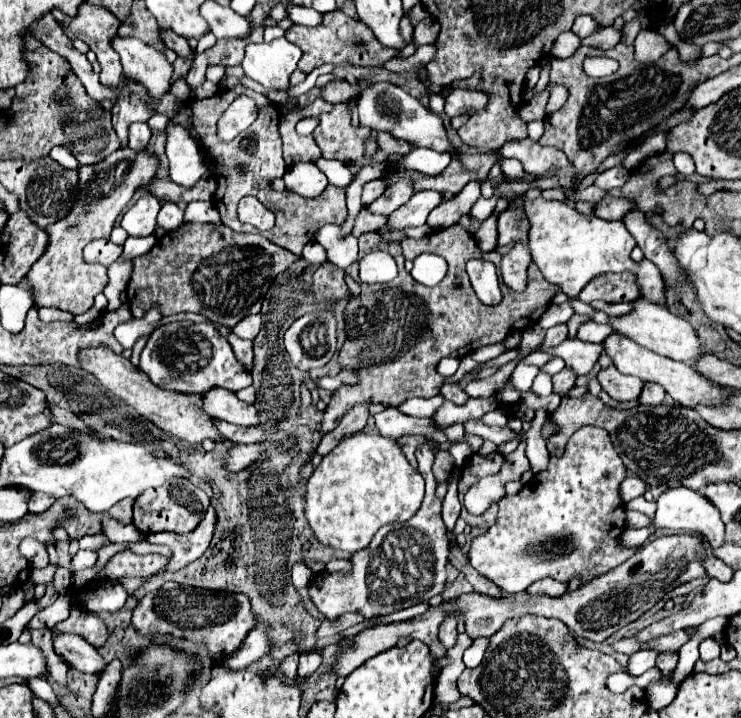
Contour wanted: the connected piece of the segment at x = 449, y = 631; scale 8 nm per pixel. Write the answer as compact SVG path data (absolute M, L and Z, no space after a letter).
M448 618L448 620L442 622L440 632L438 632L438 638L440 638L440 644L446 650L456 644L456 618Z

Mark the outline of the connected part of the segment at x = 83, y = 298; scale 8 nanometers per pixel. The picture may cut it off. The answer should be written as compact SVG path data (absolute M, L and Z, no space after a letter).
M120 148L94 166L78 166L76 202L66 218L46 228L48 246L26 274L36 306L54 306L72 314L84 314L92 306L94 296L104 290L108 276L106 266L92 266L82 260L82 248L88 242L110 234L116 218L130 202L132 194L156 174L156 168L158 160L154 156L134 152L130 148Z

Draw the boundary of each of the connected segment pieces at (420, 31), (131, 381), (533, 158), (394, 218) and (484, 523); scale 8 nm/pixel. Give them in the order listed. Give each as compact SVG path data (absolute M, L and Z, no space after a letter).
M432 16L424 18L422 22L418 22L418 26L414 26L412 34L414 44L432 44L436 36L438 36L438 22Z
M108 346L82 348L78 352L78 360L80 360L80 366L86 372L90 372L92 376L96 376L98 382L106 390L116 394L120 400L124 400L128 406L132 406L146 420L154 422L158 428L172 432L174 436L188 440L190 444L200 444L206 438L210 438L214 442L224 440L224 436L220 436L220 432L214 428L212 418L206 416L202 412L202 408L198 408L198 404L200 404L198 394L182 394L182 392L158 388L156 384L152 384L152 380L144 372L140 372L136 366L132 366L132 362L128 358L116 356Z
M524 138L524 140L506 140L498 152L502 158L520 160L524 170L532 172L532 174L542 174L542 172L550 170L552 166L556 166L556 168L560 168L558 178L564 188L572 188L576 184L574 170L570 168L566 154L558 148L542 148L542 146L538 146L538 142Z
M422 190L414 194L406 204L402 204L398 210L394 210L388 216L388 230L392 232L402 232L406 228L416 228L424 226L426 218L432 208L436 208L442 202L442 194L434 190Z
M492 504L490 508L484 514L480 516L466 517L465 521L471 527L481 527L488 529L496 522L496 516L498 513L498 505Z

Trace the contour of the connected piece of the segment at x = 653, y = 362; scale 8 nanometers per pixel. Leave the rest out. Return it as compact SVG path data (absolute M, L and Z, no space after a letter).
M610 334L604 342L602 342L602 350L606 356L610 356L612 364L622 372L622 374L630 374L636 376L644 382L656 382L660 386L664 386L664 390L682 406L696 406L696 404L706 404L706 406L718 406L720 402L720 386L706 380L704 376L700 376L690 362L678 362L678 360L670 360L664 356L658 356L656 352L650 352L638 344L634 344L630 338L626 336L618 336L618 334Z

